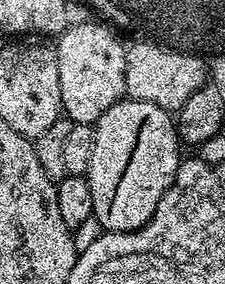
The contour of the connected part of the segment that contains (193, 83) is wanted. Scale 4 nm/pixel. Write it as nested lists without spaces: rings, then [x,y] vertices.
[[[138,39],[138,44],[129,44],[125,50],[127,74],[125,75],[125,96],[139,102],[151,102],[166,110],[176,110],[204,86],[201,80],[201,64],[189,55],[179,53],[174,48],[154,43],[150,39]]]

